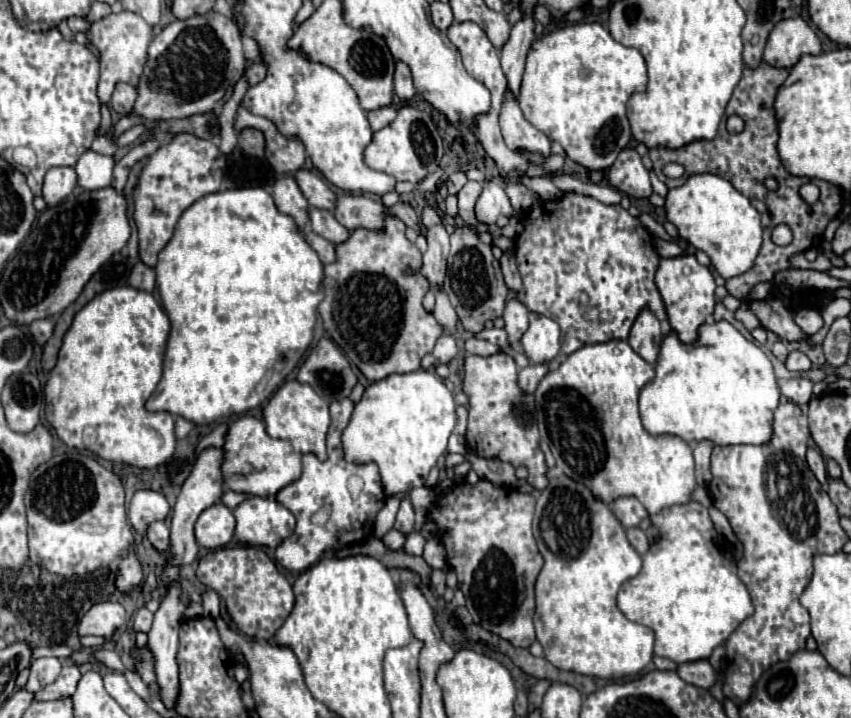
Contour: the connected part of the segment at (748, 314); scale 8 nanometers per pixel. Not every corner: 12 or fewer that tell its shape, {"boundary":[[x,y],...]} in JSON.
{"boundary":[[750,310],[735,312],[746,328],[760,328],[760,320]]}

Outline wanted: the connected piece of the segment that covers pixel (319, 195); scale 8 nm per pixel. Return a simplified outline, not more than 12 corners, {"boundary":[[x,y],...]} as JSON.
{"boundary":[[308,170],[294,174],[310,206],[334,210],[336,196]]}

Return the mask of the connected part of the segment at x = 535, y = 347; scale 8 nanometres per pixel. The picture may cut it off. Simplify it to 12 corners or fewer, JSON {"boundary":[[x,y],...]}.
{"boundary":[[532,312],[520,340],[534,364],[560,352],[560,326]]}

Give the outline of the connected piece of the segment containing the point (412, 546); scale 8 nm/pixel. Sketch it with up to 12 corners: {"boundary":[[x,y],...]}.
{"boundary":[[410,534],[404,550],[412,556],[422,556],[424,538]]}

